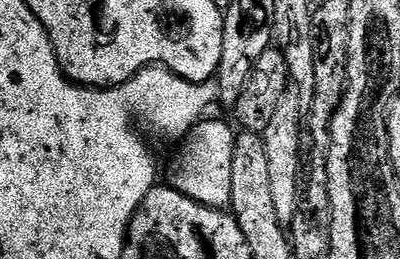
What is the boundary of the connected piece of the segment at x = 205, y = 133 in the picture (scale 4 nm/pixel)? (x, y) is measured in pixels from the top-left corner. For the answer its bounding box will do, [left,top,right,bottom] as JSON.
[166,119,236,209]

